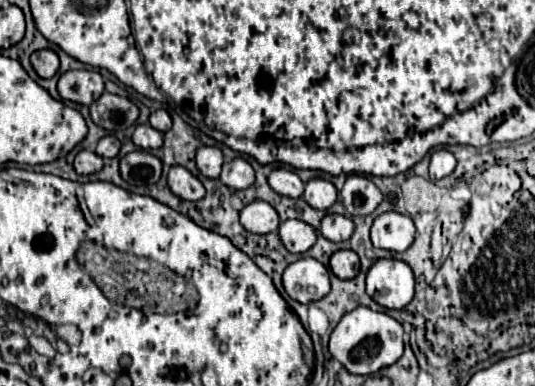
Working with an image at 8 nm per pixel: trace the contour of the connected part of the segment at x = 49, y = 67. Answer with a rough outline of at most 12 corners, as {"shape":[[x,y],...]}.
{"shape":[[52,49],[34,51],[34,71],[44,79],[54,77],[60,59]]}

